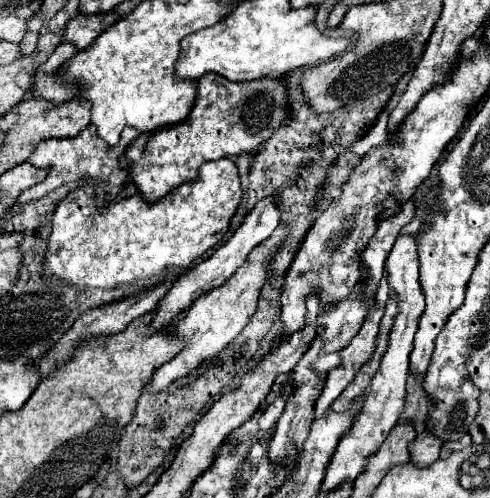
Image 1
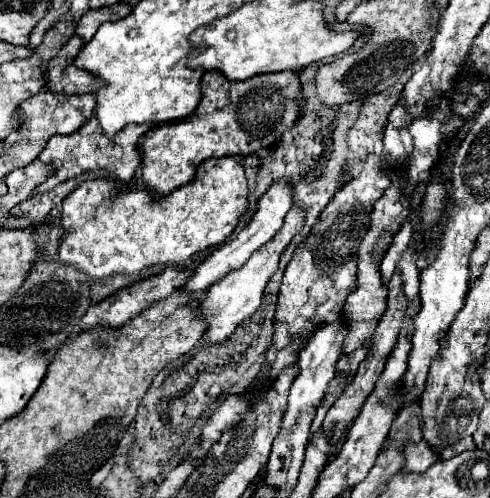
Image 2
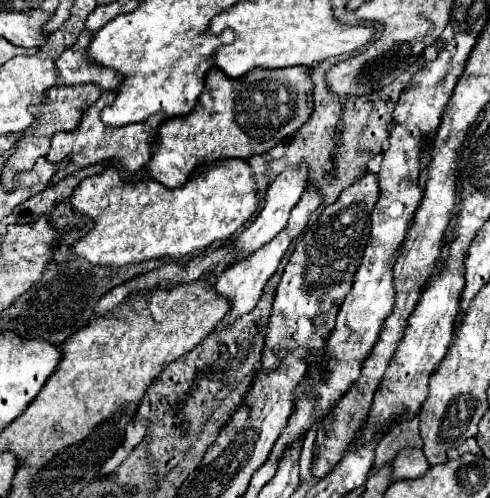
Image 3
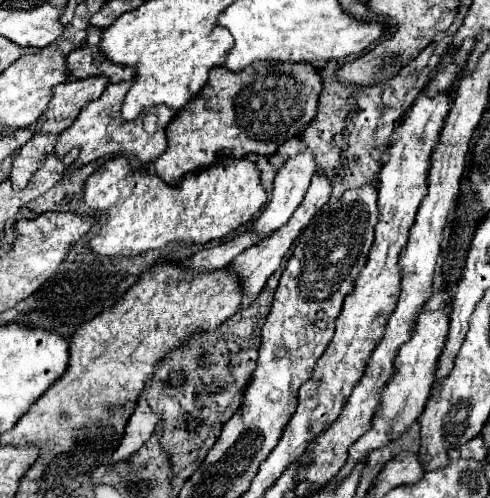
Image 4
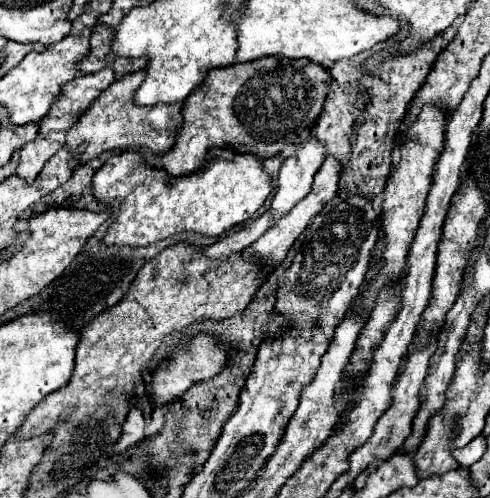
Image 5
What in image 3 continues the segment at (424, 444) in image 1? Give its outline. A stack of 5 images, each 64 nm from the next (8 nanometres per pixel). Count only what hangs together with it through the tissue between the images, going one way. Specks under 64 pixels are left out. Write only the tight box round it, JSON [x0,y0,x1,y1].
[392,448,430,480]

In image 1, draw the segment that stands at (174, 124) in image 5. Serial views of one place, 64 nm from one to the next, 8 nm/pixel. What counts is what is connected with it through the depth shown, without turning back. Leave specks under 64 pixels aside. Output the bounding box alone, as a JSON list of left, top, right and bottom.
[18,124,138,204]

